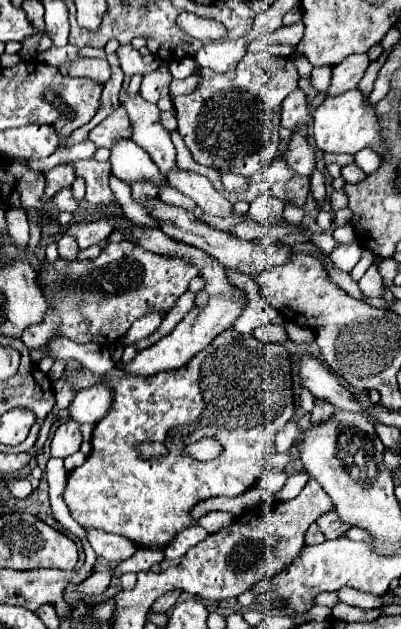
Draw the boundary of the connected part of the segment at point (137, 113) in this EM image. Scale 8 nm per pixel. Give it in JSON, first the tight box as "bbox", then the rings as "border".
{"bbox":[125,97,175,175],"border":[[[129,97],[125,111],[131,123],[131,139],[143,147],[161,173],[167,175],[175,167],[175,147],[167,129],[161,125],[161,109],[141,97]]]}

